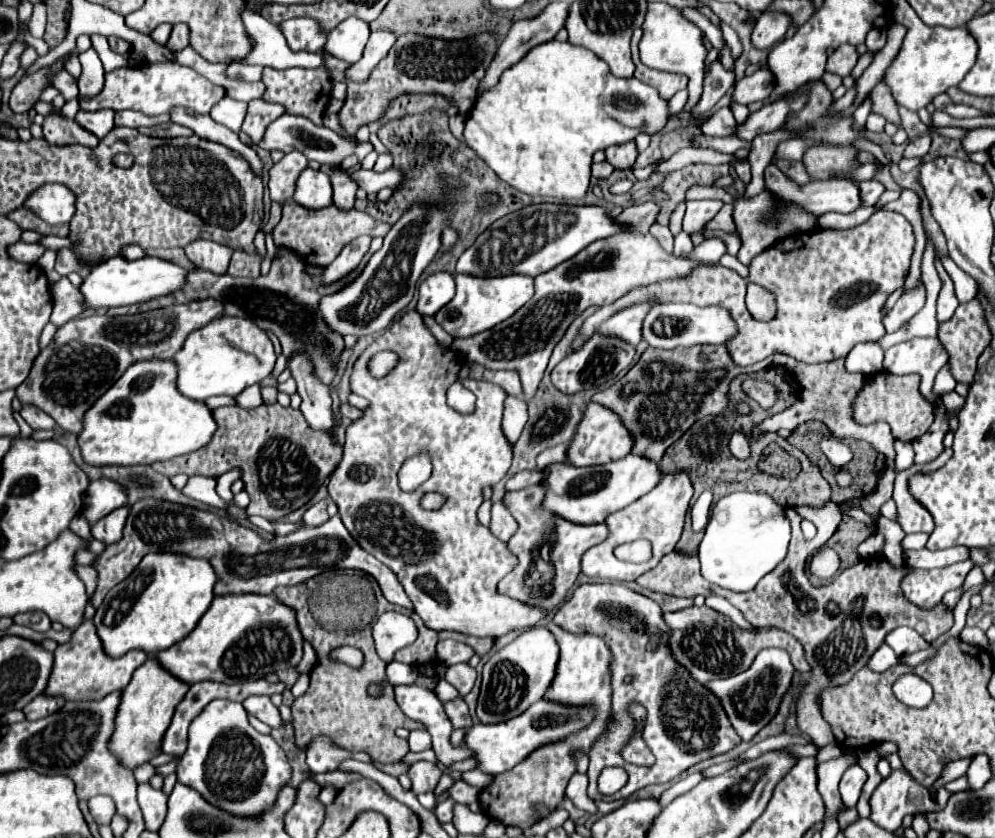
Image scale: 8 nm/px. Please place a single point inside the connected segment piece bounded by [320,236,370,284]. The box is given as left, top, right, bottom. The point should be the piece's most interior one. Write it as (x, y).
(351, 256)

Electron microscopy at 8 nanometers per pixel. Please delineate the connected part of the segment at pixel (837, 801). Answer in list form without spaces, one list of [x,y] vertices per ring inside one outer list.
[[[840,756],[840,758],[832,758],[828,762],[818,762],[818,792],[824,798],[826,804],[826,816],[838,816],[842,804],[840,792],[838,792],[838,782],[842,778],[842,772],[852,766],[852,758],[848,760],[848,756]]]

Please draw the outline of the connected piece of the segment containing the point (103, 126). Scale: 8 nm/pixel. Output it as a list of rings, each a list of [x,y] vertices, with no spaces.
[[[78,110],[74,120],[80,122],[80,126],[84,126],[84,130],[96,134],[100,140],[114,128],[114,112],[112,110],[98,110],[96,114]]]

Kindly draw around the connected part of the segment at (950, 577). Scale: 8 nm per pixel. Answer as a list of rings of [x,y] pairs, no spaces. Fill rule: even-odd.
[[[970,558],[946,568],[931,570],[915,568],[904,577],[904,582],[900,582],[900,588],[912,604],[924,610],[930,610],[936,604],[940,604],[946,592],[960,588],[964,584],[966,574],[972,568],[974,568],[974,562]]]

